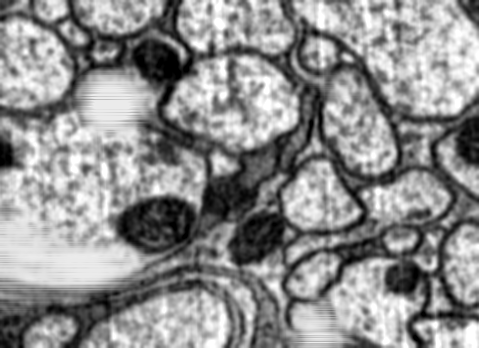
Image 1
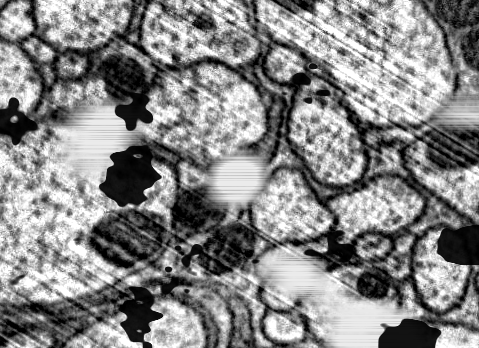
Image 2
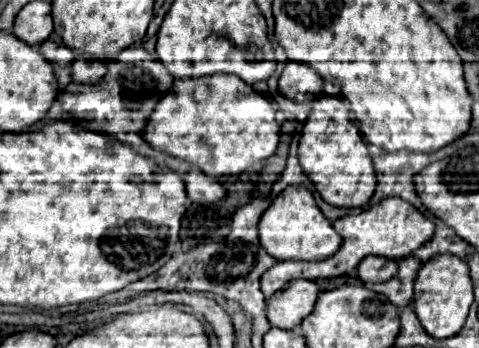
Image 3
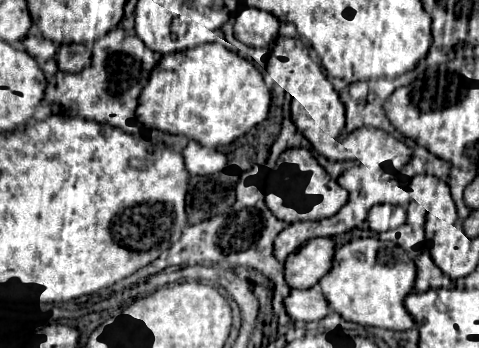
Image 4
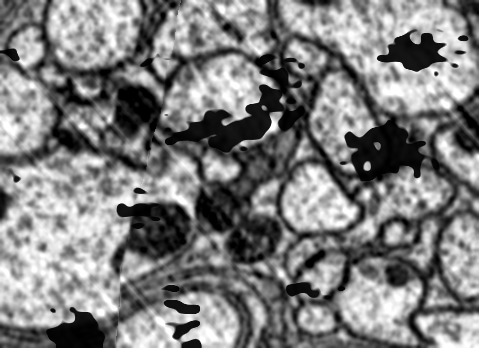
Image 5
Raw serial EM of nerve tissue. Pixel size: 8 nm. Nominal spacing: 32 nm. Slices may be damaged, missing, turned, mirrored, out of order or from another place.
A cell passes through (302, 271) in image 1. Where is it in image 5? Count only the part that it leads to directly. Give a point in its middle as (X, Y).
(316, 283)

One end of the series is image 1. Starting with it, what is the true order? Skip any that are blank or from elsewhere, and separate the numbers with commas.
1, 2, 3, 4, 5

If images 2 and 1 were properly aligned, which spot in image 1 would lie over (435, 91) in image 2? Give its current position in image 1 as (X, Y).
(470, 85)

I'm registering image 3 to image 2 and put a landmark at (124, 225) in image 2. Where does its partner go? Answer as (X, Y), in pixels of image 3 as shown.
(127, 232)

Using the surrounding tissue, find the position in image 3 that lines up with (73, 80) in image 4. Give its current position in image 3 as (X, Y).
(88, 91)

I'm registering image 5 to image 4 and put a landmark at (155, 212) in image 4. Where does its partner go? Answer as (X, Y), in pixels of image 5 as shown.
(166, 218)

